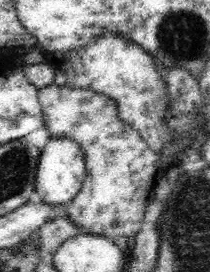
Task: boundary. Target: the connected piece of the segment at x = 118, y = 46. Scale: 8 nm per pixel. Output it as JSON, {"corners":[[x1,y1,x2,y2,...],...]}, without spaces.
{"corners":[[102,31,96,39,90,39,84,46,67,51,54,51,48,63,56,70,53,83,67,86,69,89,93,90,94,93,108,97,117,108,122,121,128,123,148,143,148,146,159,154,161,148,170,140,169,129,162,124,162,111,165,110,165,89,162,88,161,73,157,72,157,64,152,55,140,45,133,43,128,37,114,31]]}

